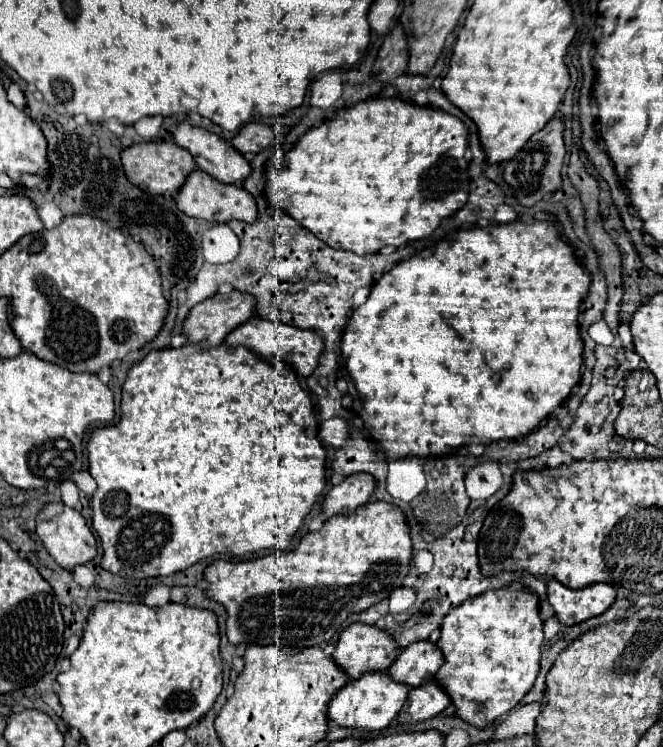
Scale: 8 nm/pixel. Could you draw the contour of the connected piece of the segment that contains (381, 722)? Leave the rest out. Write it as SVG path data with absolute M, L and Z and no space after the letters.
M370 671L364 673L360 679L348 681L330 701L328 705L328 717L336 721L342 727L358 727L358 729L370 729L380 731L390 725L390 721L400 713L402 705L406 703L410 693L410 687L404 683L394 681L388 673Z

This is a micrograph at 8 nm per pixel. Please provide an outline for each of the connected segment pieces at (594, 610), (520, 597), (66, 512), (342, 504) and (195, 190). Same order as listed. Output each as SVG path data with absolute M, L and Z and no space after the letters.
M556 579L548 581L548 601L564 625L582 623L604 613L616 597L612 585L588 585L584 589L568 589Z
M510 587L492 589L478 597L466 599L444 617L440 627L442 635L438 639L438 647L444 653L444 665L436 673L436 681L440 681L440 685L448 691L452 703L456 705L458 717L482 729L522 701L534 685L540 669L540 651L544 641L542 629L544 621L540 617L540 599L530 591L514 593Z
M50 503L38 513L36 533L42 539L48 553L54 557L54 561L58 561L58 565L62 565L68 571L72 571L78 565L92 561L98 553L96 551L96 539L94 539L90 527L86 525L86 519L78 511L66 507L64 503Z
M370 473L348 475L340 485L332 487L332 491L324 499L324 515L350 515L360 505L366 505L374 493L374 477Z
M196 169L194 173L190 173L188 181L184 183L182 191L176 197L176 205L178 205L180 211L184 211L190 217L198 217L198 219L206 219L206 221L216 221L216 223L228 223L232 219L252 223L252 221L258 219L256 199L244 187L220 183L218 179L214 179L212 175L208 175L202 169Z

